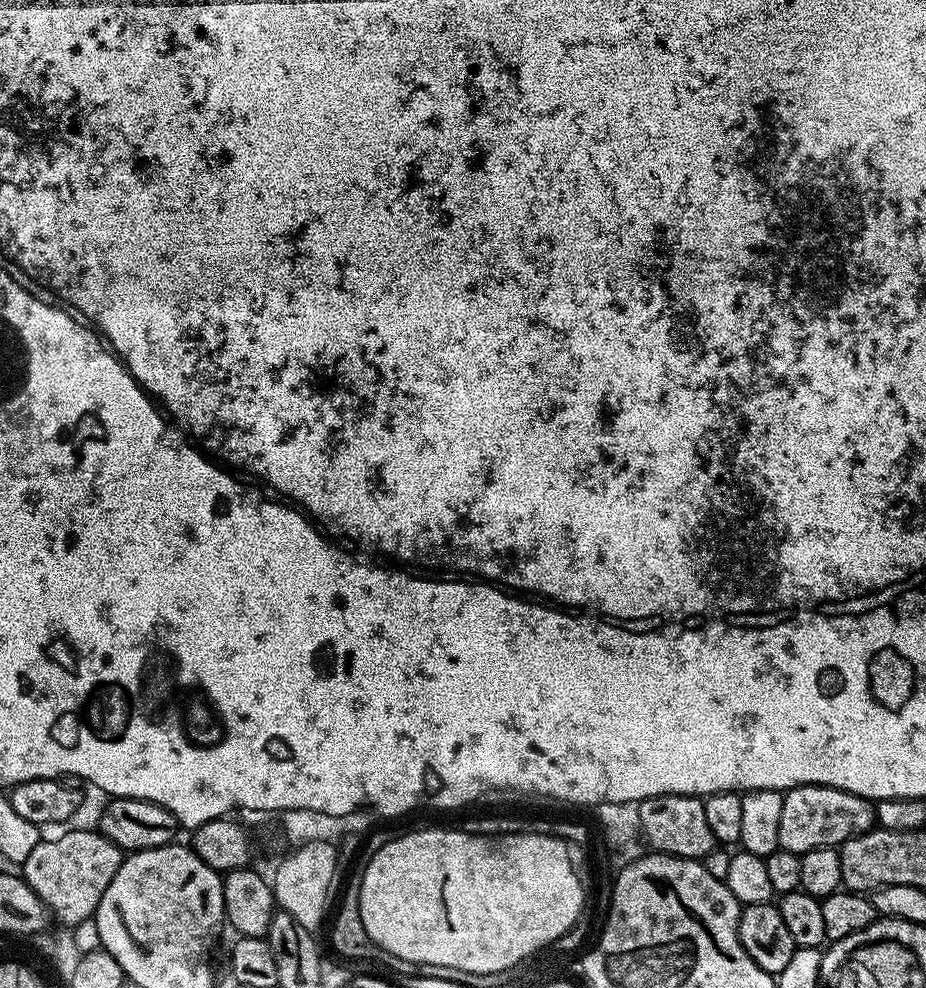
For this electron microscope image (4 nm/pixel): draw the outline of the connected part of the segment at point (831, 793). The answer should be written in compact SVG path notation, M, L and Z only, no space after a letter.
M807 784L801 788L787 789L784 792L782 823L778 826L778 838L781 848L803 854L815 848L835 848L847 840L871 832L875 827L877 827L876 804L873 801L837 788L824 788L821 784Z

